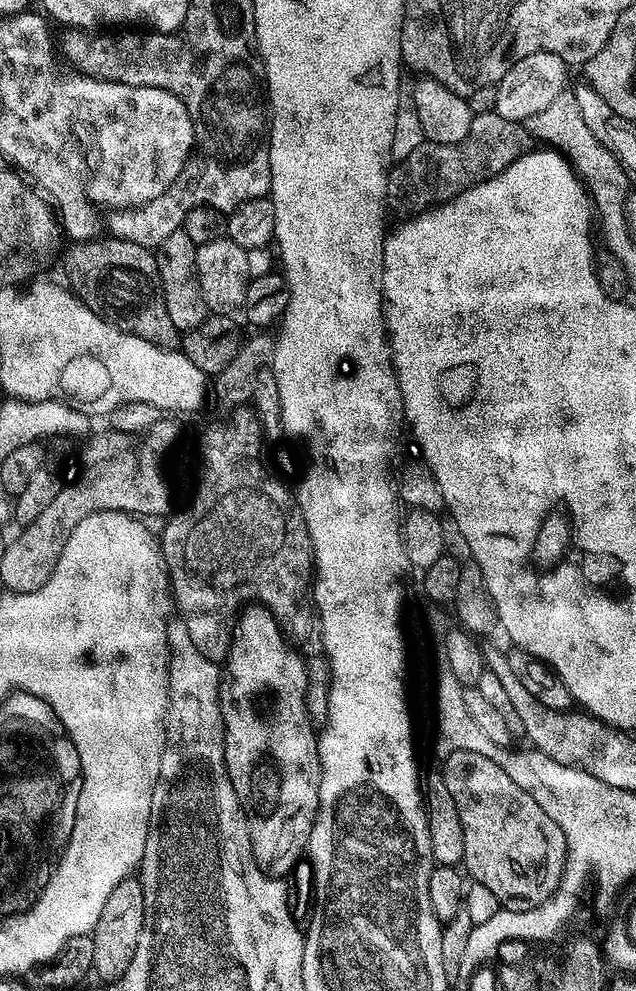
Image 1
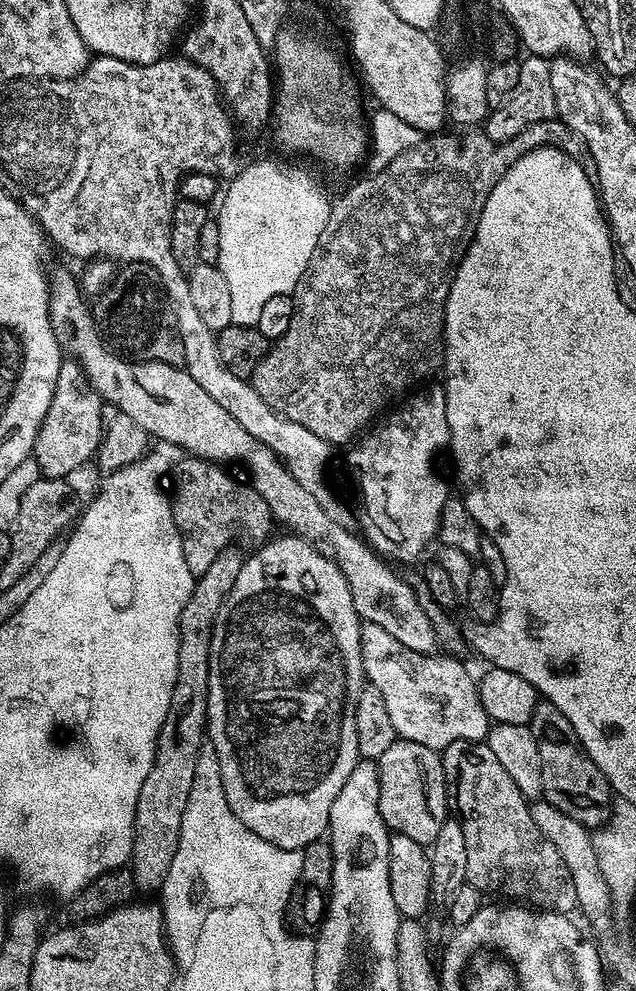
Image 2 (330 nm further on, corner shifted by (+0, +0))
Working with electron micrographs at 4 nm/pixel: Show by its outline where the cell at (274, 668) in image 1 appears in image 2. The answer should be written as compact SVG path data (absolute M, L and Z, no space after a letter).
M286 534L288 536L277 535L275 538L269 539L263 546L257 547L253 556L249 555L245 559L242 570L238 570L238 578L234 581L234 590L230 590L230 594L224 600L223 606L220 607L220 613L216 615L216 627L212 629L212 645L210 646L210 678L208 679L208 726L206 729L207 739L214 746L214 750L218 754L218 766L222 770L222 786L226 790L226 798L230 810L234 810L234 814L245 824L251 832L258 834L258 838L262 838L266 842L270 842L275 848L295 848L302 850L308 844L313 844L315 840L321 839L328 831L328 823L330 822L330 806L334 806L334 798L338 798L342 786L346 786L346 778L350 778L350 774L361 763L362 757L358 750L358 730L356 729L356 707L358 706L358 698L362 694L362 690L366 687L366 677L364 667L362 666L362 646L360 645L360 615L354 610L354 598L350 598L350 586L346 586L346 578L342 574L342 570L338 570L338 566L333 562L331 556L325 554L317 545L308 543L303 537L297 534Z

